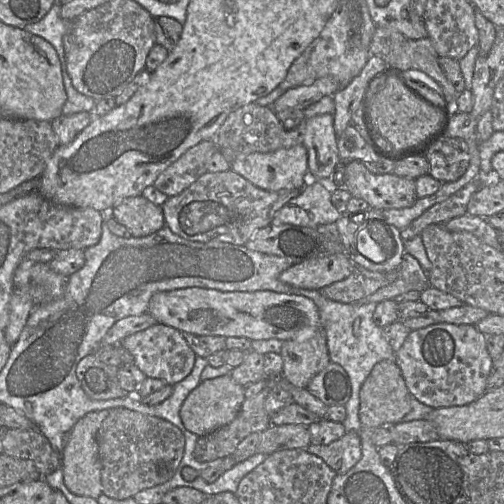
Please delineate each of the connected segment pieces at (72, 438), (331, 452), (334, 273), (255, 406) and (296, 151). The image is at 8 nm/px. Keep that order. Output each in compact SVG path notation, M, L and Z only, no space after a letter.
M108 410L89 412L80 418L69 434L69 440L64 446L61 455L61 468L66 487L70 492L78 496L97 499L102 494L101 470L102 465L98 454L96 435Z
M352 431L328 445L310 444L306 450L321 458L336 475L346 473L361 459L361 441Z
M346 253L310 258L288 267L279 279L293 287L320 290L347 278L354 266Z
M268 387L256 396L245 399L232 422L199 437L194 449L195 459L210 462L232 455L246 436L253 432L264 432L271 425L264 407L267 395Z
M303 143L269 153L251 153L230 163L231 169L263 190L302 189L309 180Z

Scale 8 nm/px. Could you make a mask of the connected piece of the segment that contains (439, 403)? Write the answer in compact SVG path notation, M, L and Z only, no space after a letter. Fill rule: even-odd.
M440 322L411 331L395 355L410 394L433 409L463 406L487 391L493 359L487 351L485 335L475 325Z

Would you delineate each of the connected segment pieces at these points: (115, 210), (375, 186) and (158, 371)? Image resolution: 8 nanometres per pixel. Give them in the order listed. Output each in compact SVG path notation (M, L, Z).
M141 195L124 198L112 208L111 212L113 217L134 237L148 236L165 226L161 206Z
M363 159L345 162L344 188L352 197L365 200L372 209L398 209L412 206L417 200L414 179L395 173L372 173L363 164Z
M160 323L124 338L118 346L133 356L134 365L147 377L161 379L172 386L191 373L197 357L181 331Z

